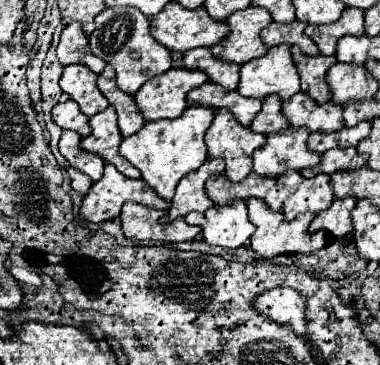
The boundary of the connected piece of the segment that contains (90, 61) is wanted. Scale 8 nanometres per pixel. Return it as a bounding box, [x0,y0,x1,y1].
[57,22,107,74]

